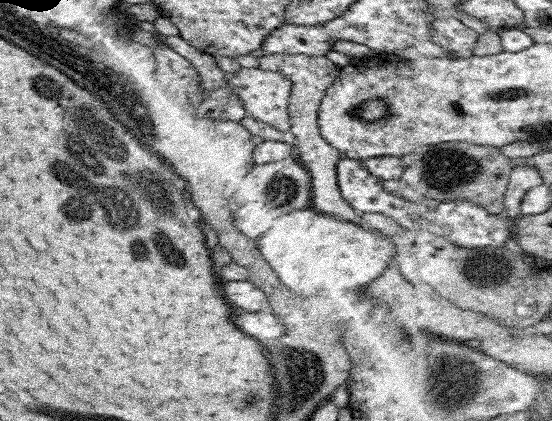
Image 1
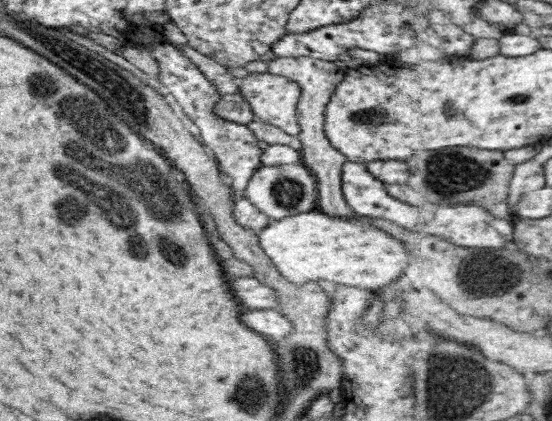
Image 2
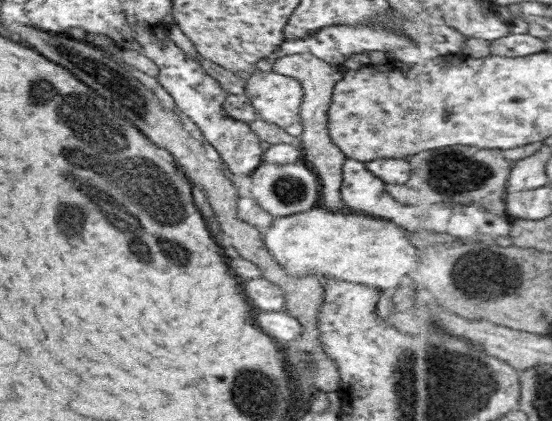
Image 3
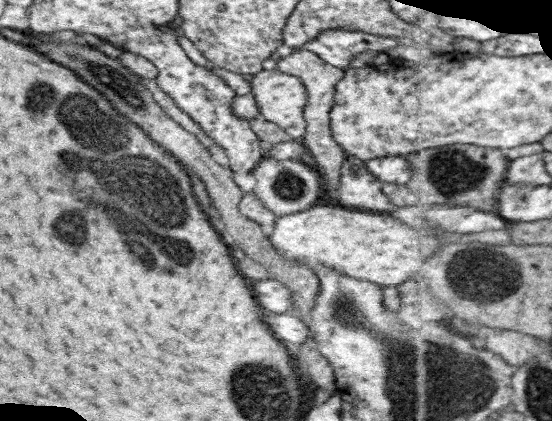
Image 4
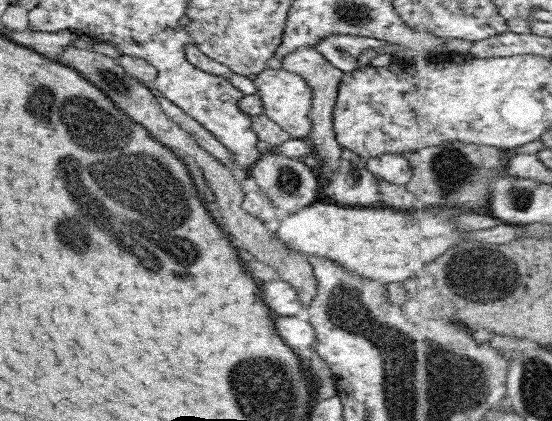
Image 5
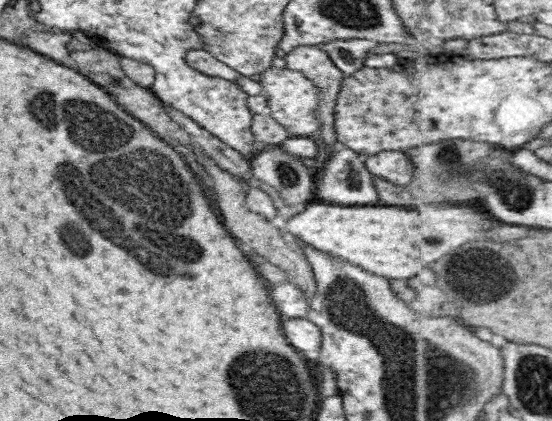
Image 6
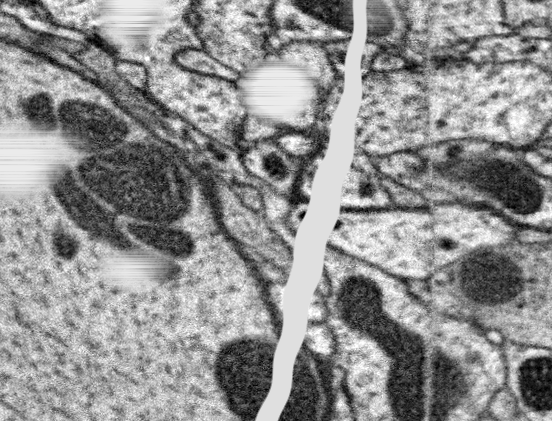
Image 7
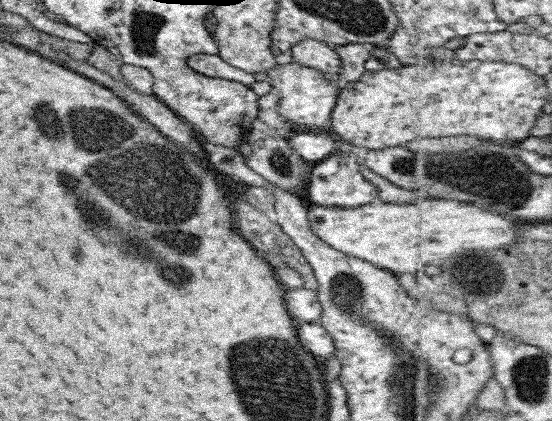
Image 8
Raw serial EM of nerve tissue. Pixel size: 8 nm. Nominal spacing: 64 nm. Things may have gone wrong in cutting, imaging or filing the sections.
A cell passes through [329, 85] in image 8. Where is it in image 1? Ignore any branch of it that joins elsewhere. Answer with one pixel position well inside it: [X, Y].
[266, 94]

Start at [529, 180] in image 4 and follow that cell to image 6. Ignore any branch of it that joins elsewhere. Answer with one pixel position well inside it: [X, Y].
[528, 160]

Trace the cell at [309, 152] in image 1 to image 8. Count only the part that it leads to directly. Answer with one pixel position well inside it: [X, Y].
[319, 55]

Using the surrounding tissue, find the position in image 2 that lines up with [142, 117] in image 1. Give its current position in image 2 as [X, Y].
[138, 113]

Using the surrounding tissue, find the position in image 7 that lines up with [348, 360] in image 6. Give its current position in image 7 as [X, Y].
[355, 362]

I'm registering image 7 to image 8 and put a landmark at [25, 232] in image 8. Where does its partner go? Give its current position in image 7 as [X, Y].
[13, 228]

